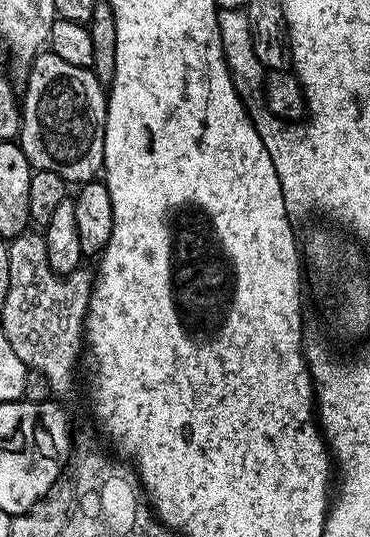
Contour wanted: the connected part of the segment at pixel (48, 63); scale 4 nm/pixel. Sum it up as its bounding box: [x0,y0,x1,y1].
[19,49,107,184]

